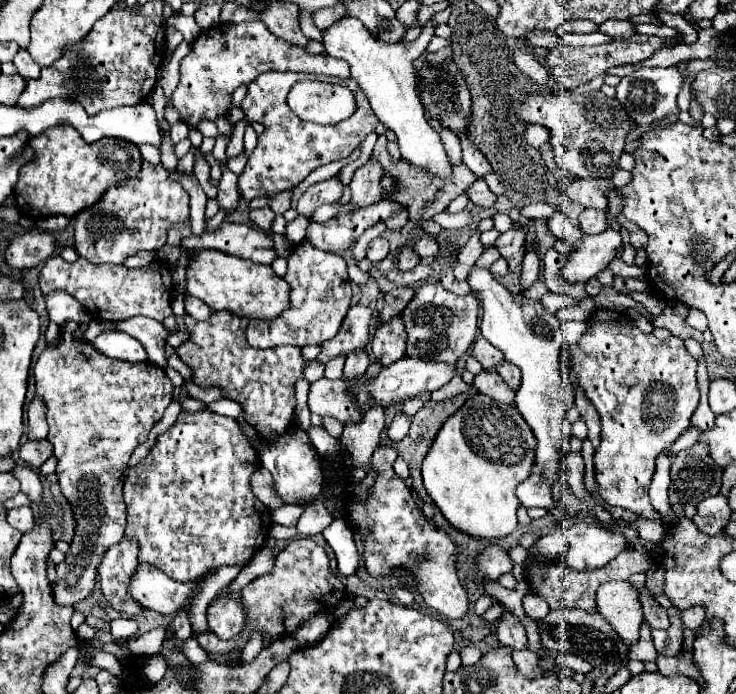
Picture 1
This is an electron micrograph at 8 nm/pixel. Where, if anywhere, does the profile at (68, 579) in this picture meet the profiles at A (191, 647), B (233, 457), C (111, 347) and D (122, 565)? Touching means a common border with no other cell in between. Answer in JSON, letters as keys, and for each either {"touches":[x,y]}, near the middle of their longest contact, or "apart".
{"A":"apart","B":{"touches":[127,508]},"C":{"touches":[115,358]},"D":{"touches":[104,555]}}

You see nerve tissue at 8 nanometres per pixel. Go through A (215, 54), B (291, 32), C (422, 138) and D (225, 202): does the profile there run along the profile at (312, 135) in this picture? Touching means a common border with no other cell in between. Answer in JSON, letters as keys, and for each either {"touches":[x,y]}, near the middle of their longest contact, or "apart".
{"A":{"touches":[293,71]},"B":"apart","C":{"touches":[365,95]},"D":{"touches":[237,187]}}

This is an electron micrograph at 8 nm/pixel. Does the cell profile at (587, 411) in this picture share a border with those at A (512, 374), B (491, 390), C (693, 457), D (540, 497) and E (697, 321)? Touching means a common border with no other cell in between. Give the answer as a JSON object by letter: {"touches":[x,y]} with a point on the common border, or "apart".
{"A":"apart","B":"apart","C":"apart","D":"apart","E":"apart"}

